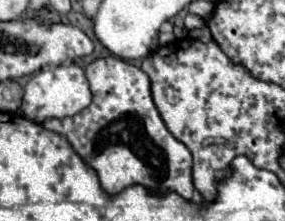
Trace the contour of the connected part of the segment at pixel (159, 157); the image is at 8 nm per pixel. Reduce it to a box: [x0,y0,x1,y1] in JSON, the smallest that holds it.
[43,57,193,199]

